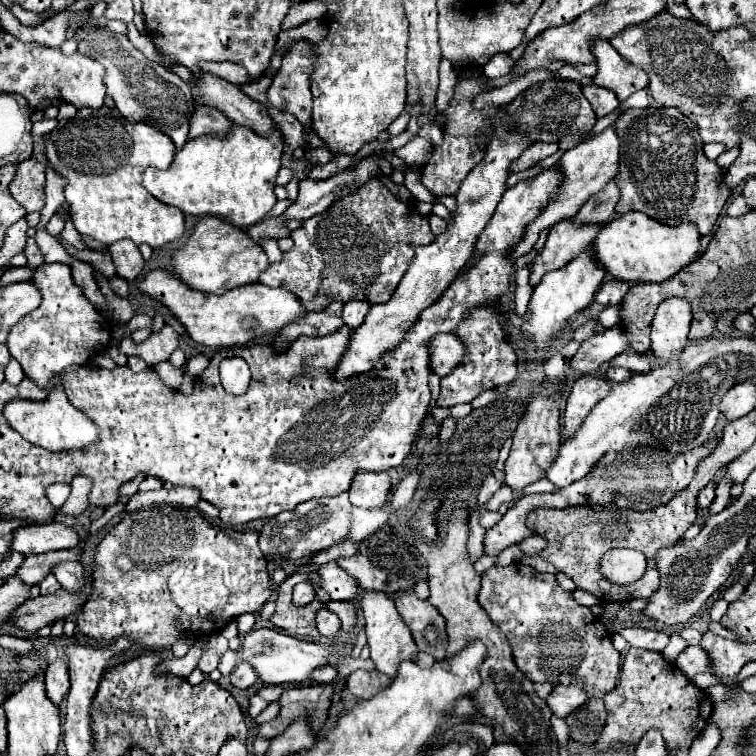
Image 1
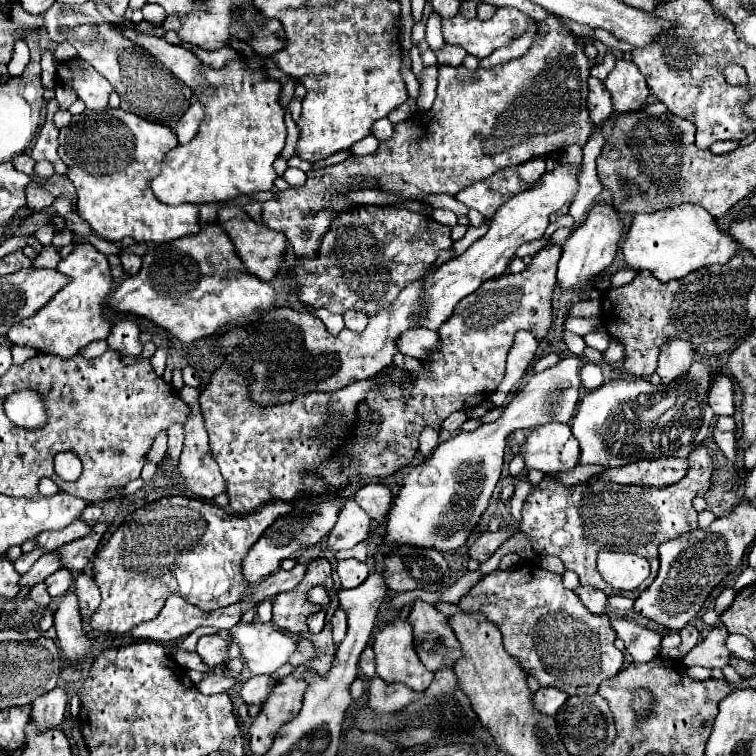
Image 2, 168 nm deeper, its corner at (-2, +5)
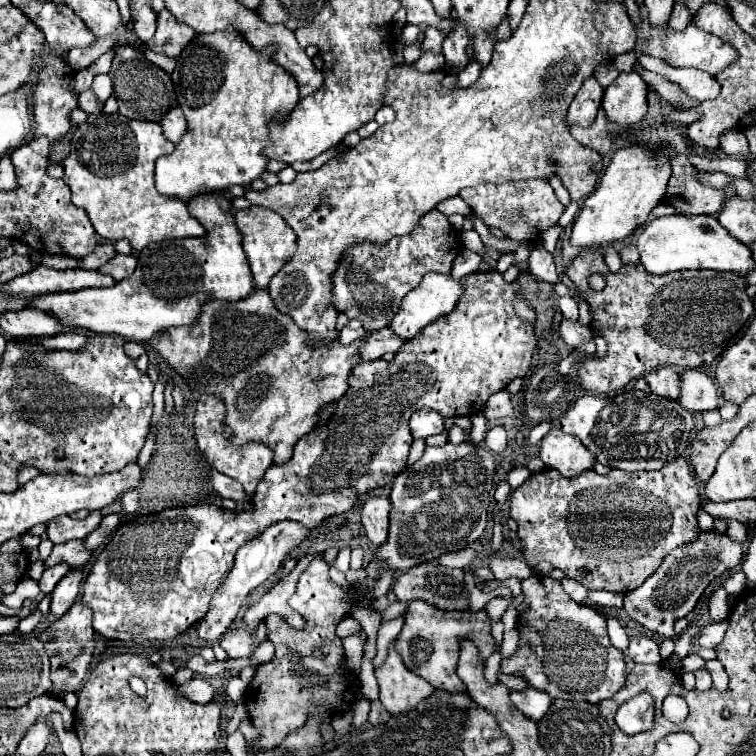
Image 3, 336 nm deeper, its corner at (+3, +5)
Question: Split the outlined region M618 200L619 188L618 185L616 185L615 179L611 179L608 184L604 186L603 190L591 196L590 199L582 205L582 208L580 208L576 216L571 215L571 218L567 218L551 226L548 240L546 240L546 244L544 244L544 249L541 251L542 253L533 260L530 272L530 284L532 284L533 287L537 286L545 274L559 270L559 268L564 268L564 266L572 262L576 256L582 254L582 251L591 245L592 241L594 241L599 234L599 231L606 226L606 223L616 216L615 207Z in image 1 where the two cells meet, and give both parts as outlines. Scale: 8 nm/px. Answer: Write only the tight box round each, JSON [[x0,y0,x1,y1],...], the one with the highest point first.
[[576,179,619,223],[530,215,607,286]]

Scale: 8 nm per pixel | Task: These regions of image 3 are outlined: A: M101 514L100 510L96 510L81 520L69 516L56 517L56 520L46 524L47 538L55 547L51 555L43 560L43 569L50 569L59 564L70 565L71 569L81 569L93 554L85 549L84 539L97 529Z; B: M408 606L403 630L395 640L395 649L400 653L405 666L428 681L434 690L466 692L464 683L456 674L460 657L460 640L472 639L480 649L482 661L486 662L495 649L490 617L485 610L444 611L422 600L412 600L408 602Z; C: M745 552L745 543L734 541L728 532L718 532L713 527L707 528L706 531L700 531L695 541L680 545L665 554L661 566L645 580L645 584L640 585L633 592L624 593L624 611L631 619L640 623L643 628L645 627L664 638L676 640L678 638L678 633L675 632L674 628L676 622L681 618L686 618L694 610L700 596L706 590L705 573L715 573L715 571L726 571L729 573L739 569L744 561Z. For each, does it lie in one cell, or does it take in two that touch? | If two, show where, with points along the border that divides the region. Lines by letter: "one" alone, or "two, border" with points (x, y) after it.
A: two, border (83, 540), (73, 539), (54, 545)
B: one
C: one

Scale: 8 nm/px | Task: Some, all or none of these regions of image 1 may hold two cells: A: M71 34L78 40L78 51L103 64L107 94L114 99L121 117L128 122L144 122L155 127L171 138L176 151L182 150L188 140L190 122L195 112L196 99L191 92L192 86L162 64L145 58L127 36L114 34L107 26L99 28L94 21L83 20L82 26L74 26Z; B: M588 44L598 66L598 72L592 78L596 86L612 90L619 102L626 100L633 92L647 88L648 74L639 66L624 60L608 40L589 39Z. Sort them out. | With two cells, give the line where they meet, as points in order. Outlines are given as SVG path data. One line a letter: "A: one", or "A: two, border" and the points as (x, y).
A: one
B: one

